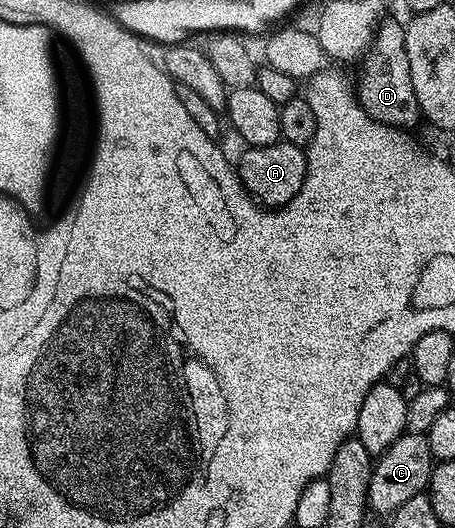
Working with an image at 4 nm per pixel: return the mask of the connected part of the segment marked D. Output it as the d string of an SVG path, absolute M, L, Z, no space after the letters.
M384 17L375 27L375 38L371 47L361 59L363 67L359 70L357 97L364 112L375 122L383 126L411 128L415 121L420 121L417 96L413 92L413 76L409 72L409 56L405 48L407 31L404 23L395 18Z

